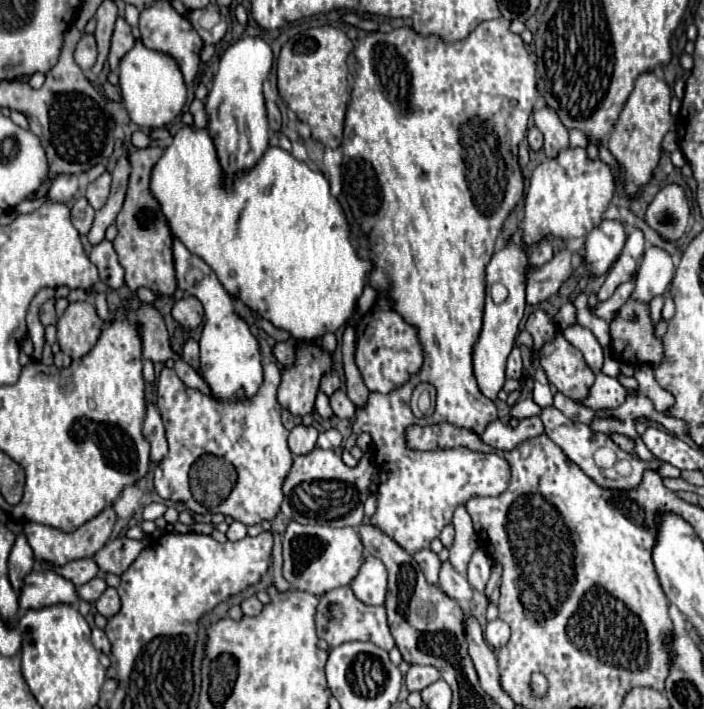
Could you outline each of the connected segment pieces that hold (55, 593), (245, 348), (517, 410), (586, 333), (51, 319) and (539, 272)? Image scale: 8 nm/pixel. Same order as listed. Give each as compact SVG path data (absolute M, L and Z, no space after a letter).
M31 571L25 577L25 583L19 593L19 607L27 609L41 609L57 603L75 603L77 591L71 581L57 575L55 571Z
M175 239L173 243L173 259L177 271L177 283L181 289L189 291L203 303L205 309L205 327L199 339L201 345L201 377L211 389L211 397L217 401L231 399L251 399L259 391L263 383L261 355L257 339L251 335L249 325L233 311L233 299L219 283L213 269L197 255L189 253L187 247Z
M523 399L523 401L517 401L515 407L511 409L511 417L515 417L517 421L523 421L527 417L533 417L533 415L539 415L543 409L533 401L533 399Z
M575 323L575 325L567 327L567 329L563 331L563 335L565 335L565 339L567 339L573 347L577 347L577 349L583 353L587 365L589 365L595 373L599 373L599 371L601 371L601 365L603 365L603 349L601 349L597 337L593 335L593 331L587 329L587 327L581 327L579 323Z
M55 299L45 301L43 307L41 307L41 311L39 311L39 315L41 315L41 323L43 323L43 325L55 323L55 321L57 321L57 317L55 317Z
M561 251L553 257L553 261L533 267L527 271L527 303L537 307L547 297L555 295L561 283L571 275L571 257L573 253Z

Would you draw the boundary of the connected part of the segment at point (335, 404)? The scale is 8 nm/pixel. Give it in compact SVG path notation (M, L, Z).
M343 391L333 393L331 397L331 409L339 419L353 419L355 417L355 405L347 399L347 395Z

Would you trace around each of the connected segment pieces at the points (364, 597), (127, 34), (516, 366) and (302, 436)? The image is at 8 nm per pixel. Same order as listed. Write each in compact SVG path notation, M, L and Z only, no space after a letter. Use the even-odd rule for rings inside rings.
M365 557L359 575L353 579L351 589L365 605L383 605L387 595L387 569L377 557Z
M117 19L115 23L115 33L113 33L113 41L111 41L111 53L109 53L109 65L111 71L117 71L119 61L123 59L123 55L127 55L135 45L135 39L131 35L131 27L125 23L125 19Z
M519 347L511 351L511 357L507 359L507 377L509 379L521 379L523 365L521 365L521 352Z
M297 425L289 433L289 449L293 455L305 455L305 453L313 451L315 443L317 443L317 429L315 427Z

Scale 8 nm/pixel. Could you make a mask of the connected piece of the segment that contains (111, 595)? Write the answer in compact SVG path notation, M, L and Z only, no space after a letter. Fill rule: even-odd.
M107 587L105 593L97 599L95 607L97 607L97 613L101 613L101 615L107 617L107 619L113 617L113 615L117 615L119 609L121 609L121 601L119 601L117 591L115 591L113 587Z

